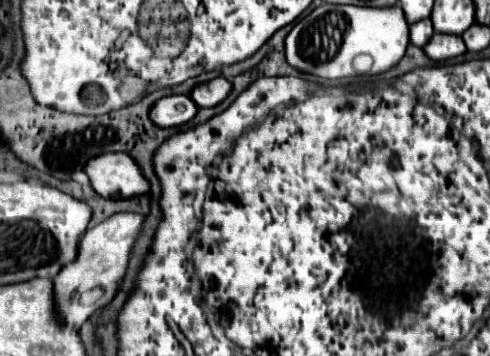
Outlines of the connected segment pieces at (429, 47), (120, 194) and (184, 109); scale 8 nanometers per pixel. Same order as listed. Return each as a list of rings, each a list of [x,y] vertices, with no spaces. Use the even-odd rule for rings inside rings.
[[[434,34],[432,40],[424,46],[424,52],[428,58],[440,62],[440,60],[450,60],[456,56],[462,56],[466,52],[466,46],[462,38],[448,36],[448,34]]]
[[[126,152],[92,158],[86,164],[86,174],[92,180],[92,188],[104,198],[130,198],[150,190],[150,182],[144,178],[140,166]]]
[[[168,96],[152,106],[150,118],[160,128],[174,128],[190,122],[196,112],[198,106],[192,102],[190,96]]]

